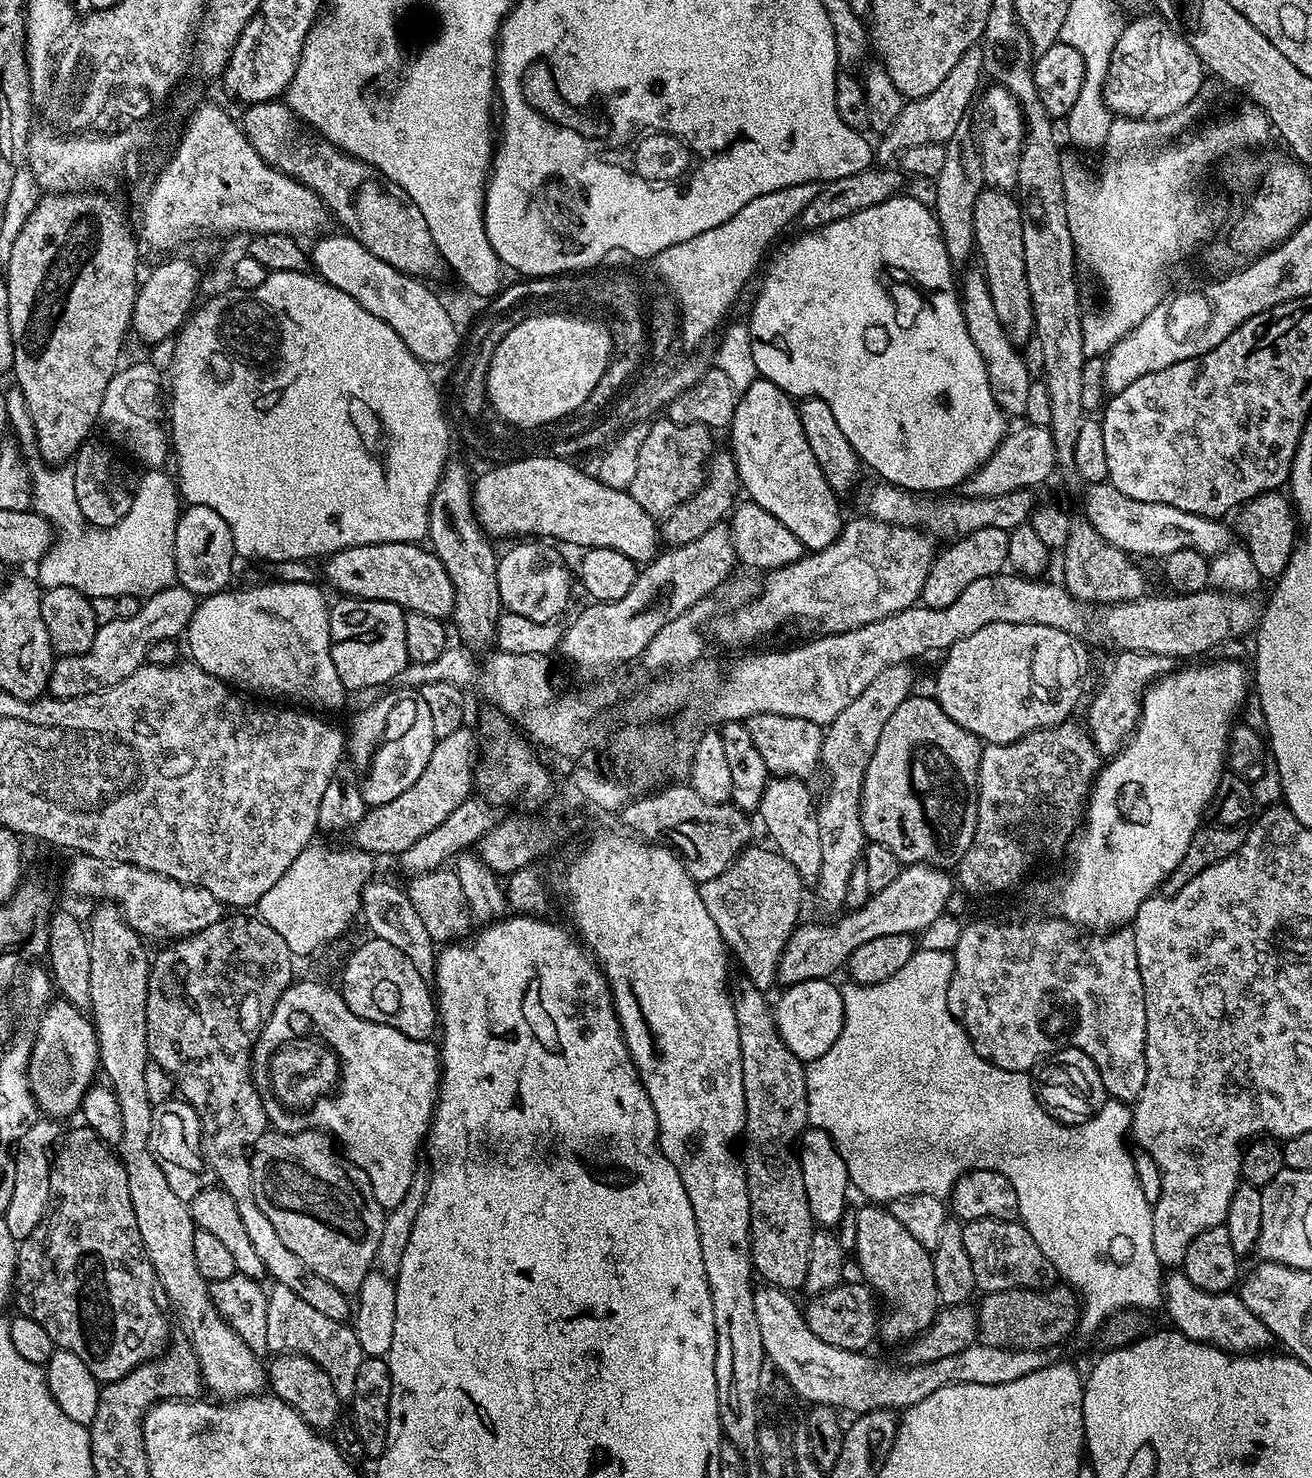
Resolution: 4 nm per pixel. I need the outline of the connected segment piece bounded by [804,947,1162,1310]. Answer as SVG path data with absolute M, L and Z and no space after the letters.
M921 947L910 958L910 962L906 962L906 966L902 966L902 970L898 970L898 974L894 974L890 978L886 978L886 982L878 982L877 984L854 984L851 982L843 985L842 991L844 994L844 1021L842 1022L842 1034L838 1034L838 1038L834 1042L834 1046L823 1049L809 1063L804 1070L804 1077L806 1078L806 1102L808 1103L808 1123L811 1127L820 1128L828 1133L828 1137L834 1142L834 1146L838 1150L838 1154L842 1154L842 1162L848 1171L848 1178L853 1189L856 1188L865 1197L868 1202L875 1202L881 1206L887 1205L893 1200L902 1198L903 1196L913 1196L914 1194L930 1194L931 1196L938 1196L941 1198L947 1197L951 1193L952 1188L956 1185L957 1180L966 1172L974 1172L978 1168L985 1168L991 1172L1000 1172L1010 1182L1010 1186L1014 1186L1014 1190L1018 1194L1018 1206L1020 1207L1018 1213L1019 1223L1024 1225L1024 1228L1030 1234L1030 1238L1034 1238L1034 1242L1038 1242L1038 1250L1042 1250L1042 1254L1046 1254L1046 1258L1050 1258L1050 1262L1054 1266L1057 1277L1065 1285L1071 1286L1085 1301L1088 1300L1125 1300L1125 1305L1131 1306L1136 1310L1149 1310L1148 1308L1159 1309L1162 1304L1162 1268L1160 1259L1154 1254L1154 1230L1152 1229L1152 1205L1146 1202L1146 1194L1142 1194L1142 1186L1138 1182L1138 1174L1136 1173L1136 1162L1133 1153L1128 1153L1128 1148L1124 1145L1124 1136L1126 1140L1126 1133L1132 1126L1132 1109L1123 1100L1113 1100L1111 1098L1105 1099L1105 1102L1099 1110L1093 1115L1087 1117L1083 1122L1076 1122L1071 1128L1068 1124L1059 1124L1045 1105L1041 1104L1040 1097L1036 1095L1034 1087L1034 1080L1028 1072L1011 1072L1010 1070L1002 1070L998 1066L994 1066L990 1062L986 1062L981 1056L972 1049L972 1043L968 1035L964 1033L964 1027L955 1020L950 1014L948 1003L946 1002L946 994L950 986L950 978L954 970L954 955L951 951L943 952L940 948L924 948Z

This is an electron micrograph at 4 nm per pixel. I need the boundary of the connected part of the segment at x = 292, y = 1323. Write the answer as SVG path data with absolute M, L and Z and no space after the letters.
M273 1283L267 1289L268 1305L266 1306L266 1342L268 1343L268 1352L272 1354L283 1354L285 1352L300 1352L303 1356L309 1356L310 1359L326 1374L330 1376L330 1382L334 1382L334 1390L339 1394L341 1401L351 1401L354 1394L354 1381L358 1379L358 1366L366 1359L362 1346L358 1346L358 1338L354 1330L345 1321L335 1320L334 1318L325 1318L320 1311L314 1310L290 1286L282 1286Z

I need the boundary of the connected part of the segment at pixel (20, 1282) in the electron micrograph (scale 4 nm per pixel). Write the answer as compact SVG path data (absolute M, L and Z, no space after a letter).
M87 1126L79 1127L74 1129L69 1136L67 1133L63 1137L62 1143L55 1149L52 1158L52 1169L48 1172L50 1211L45 1215L44 1221L26 1239L19 1241L16 1249L14 1304L20 1307L17 1308L19 1315L34 1318L34 1322L38 1322L38 1326L42 1326L42 1330L46 1330L46 1334L50 1334L53 1345L57 1349L70 1351L70 1353L82 1358L82 1362L86 1364L86 1368L90 1370L93 1378L99 1381L101 1385L105 1385L113 1384L118 1378L133 1372L139 1364L159 1356L169 1343L170 1335L168 1336L168 1320L164 1317L159 1302L156 1301L156 1292L158 1296L156 1271L142 1246L142 1238L138 1234L138 1218L134 1218L134 1206L130 1202L130 1186L126 1182L124 1163L120 1161L119 1155L96 1133L91 1132Z

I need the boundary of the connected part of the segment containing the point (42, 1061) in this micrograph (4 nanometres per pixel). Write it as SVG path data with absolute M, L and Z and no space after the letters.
M63 998L53 999L39 1016L40 1025L32 1036L27 1068L29 1090L36 1100L37 1109L45 1117L61 1118L79 1109L84 1095L97 1079L100 1051L96 1045L96 1030L81 1009Z

